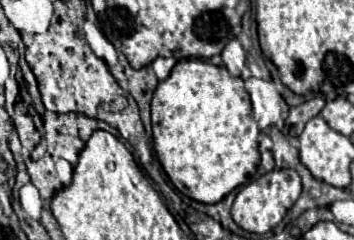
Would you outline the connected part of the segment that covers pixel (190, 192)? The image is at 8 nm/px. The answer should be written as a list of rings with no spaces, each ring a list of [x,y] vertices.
[[[180,59],[170,77],[160,81],[156,91],[154,91],[154,97],[152,97],[152,133],[154,133],[154,151],[156,151],[156,157],[160,161],[160,165],[164,167],[166,175],[170,177],[170,181],[174,183],[174,187],[184,193],[186,197],[194,199],[194,201],[200,201],[200,203],[218,203],[222,201],[230,191],[234,191],[236,187],[248,183],[256,171],[258,171],[258,163],[260,163],[260,151],[258,151],[258,135],[260,135],[260,129],[258,129],[258,123],[252,115],[252,103],[250,103],[250,95],[246,93],[244,89],[244,81],[240,77],[234,77],[226,71],[224,65],[212,65],[212,63],[205,63],[202,59]]]

